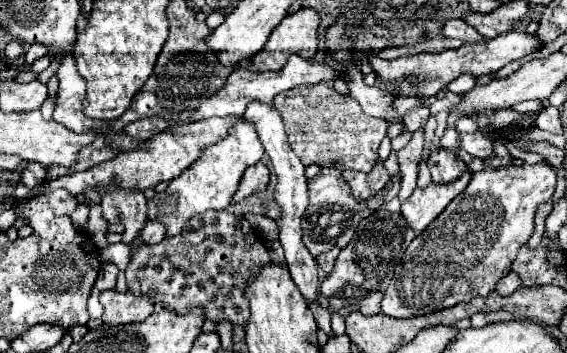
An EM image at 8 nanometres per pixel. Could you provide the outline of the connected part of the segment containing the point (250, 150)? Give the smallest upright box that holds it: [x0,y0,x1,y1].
[147,120,265,238]

